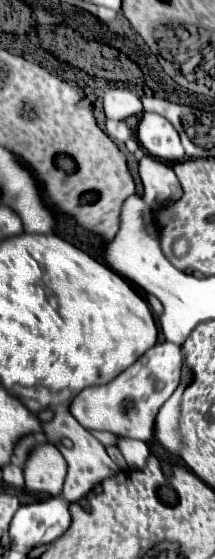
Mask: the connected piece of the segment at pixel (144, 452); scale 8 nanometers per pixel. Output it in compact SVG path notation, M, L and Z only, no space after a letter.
M123 437L123 439L119 439L117 447L121 449L125 461L127 461L131 467L137 467L137 469L145 467L145 461L147 461L147 457L149 457L149 447L147 447L147 443L137 441L137 439L127 439L127 437Z

